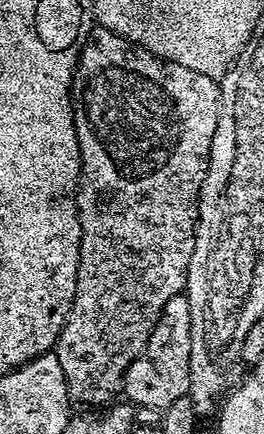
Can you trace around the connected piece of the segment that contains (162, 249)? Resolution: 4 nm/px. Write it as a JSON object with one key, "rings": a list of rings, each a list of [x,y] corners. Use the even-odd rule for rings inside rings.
{"rings":[[[100,26],[94,27],[86,35],[82,45],[81,53],[77,55],[77,66],[73,70],[73,83],[71,85],[71,103],[73,105],[73,121],[75,122],[75,134],[79,142],[79,154],[81,155],[81,174],[77,191],[77,217],[81,223],[81,249],[79,250],[79,266],[77,267],[77,281],[75,282],[75,298],[71,310],[65,319],[63,330],[59,334],[55,351],[59,358],[59,366],[63,368],[63,378],[67,382],[67,390],[69,391],[70,401],[77,406],[105,406],[110,402],[118,399],[119,393],[123,388],[125,372],[131,366],[131,362],[135,362],[135,358],[139,358],[147,346],[147,338],[151,338],[151,330],[155,330],[155,322],[159,318],[159,314],[163,310],[163,306],[167,306],[167,302],[171,298],[182,295],[185,291],[185,283],[187,282],[187,274],[189,273],[189,263],[191,262],[191,254],[195,250],[195,238],[197,237],[197,202],[201,199],[201,187],[205,181],[205,172],[209,168],[209,151],[211,150],[211,142],[215,134],[215,126],[217,125],[217,104],[221,101],[221,89],[218,81],[207,78],[207,74],[195,74],[195,70],[187,70],[187,66],[179,66],[170,60],[164,60],[158,56],[151,55],[146,48],[140,48],[137,44],[132,44],[127,38],[123,38],[119,34],[115,34],[111,30]]]}

